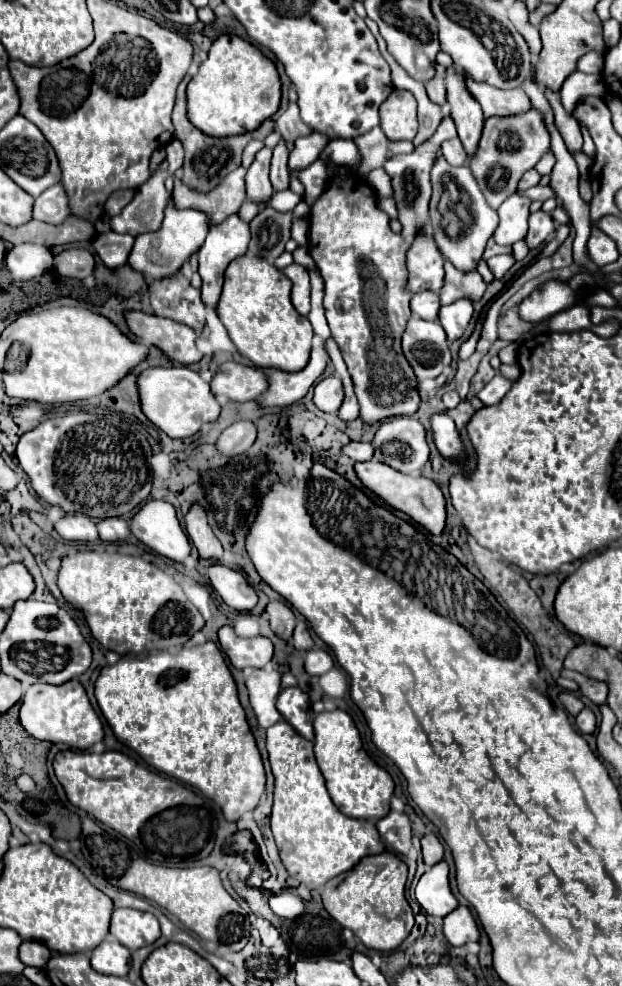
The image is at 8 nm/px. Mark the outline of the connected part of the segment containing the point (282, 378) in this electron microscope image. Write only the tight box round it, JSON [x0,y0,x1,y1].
[260,345,330,407]

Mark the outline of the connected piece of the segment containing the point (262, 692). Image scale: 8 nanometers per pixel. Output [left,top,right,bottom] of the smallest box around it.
[246,669,282,729]

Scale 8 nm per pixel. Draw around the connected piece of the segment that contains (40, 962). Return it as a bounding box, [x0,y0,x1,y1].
[20,941,52,969]

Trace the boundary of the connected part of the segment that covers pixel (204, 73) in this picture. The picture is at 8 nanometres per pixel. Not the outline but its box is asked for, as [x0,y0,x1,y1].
[186,37,280,137]

